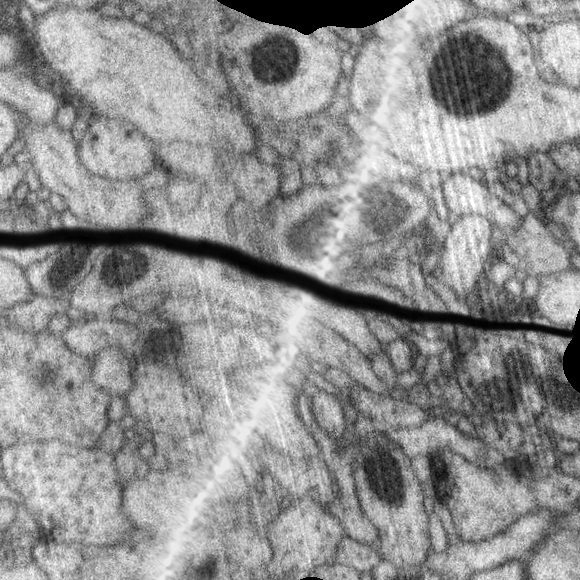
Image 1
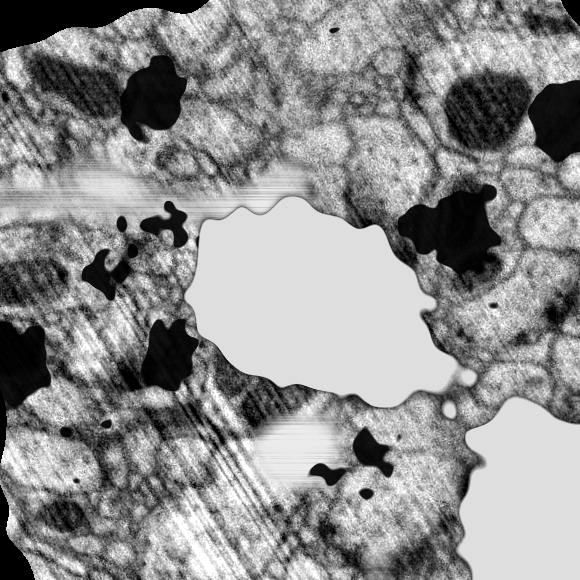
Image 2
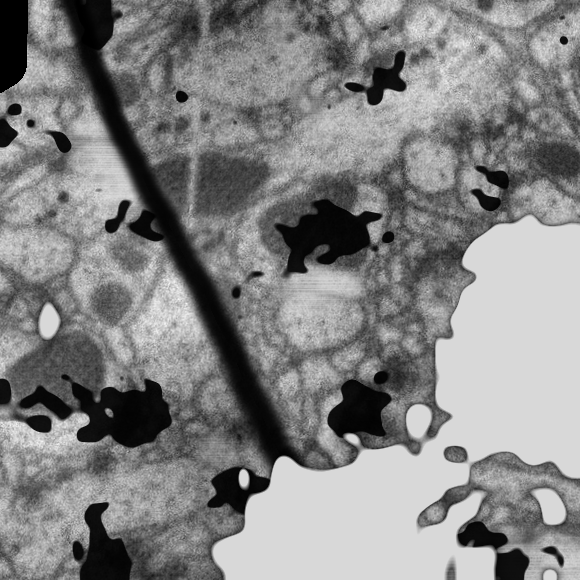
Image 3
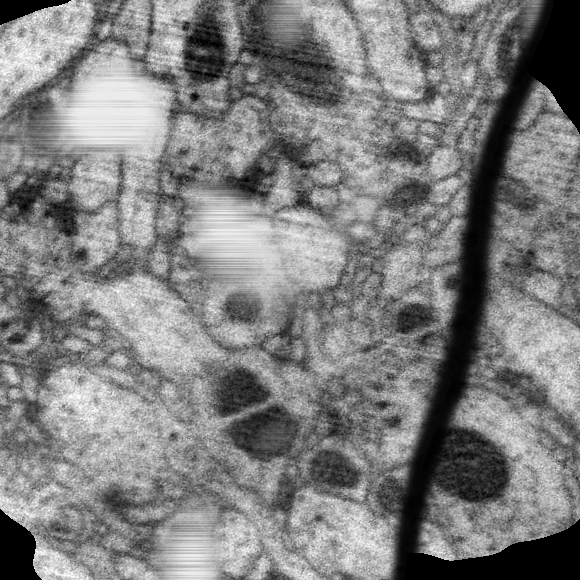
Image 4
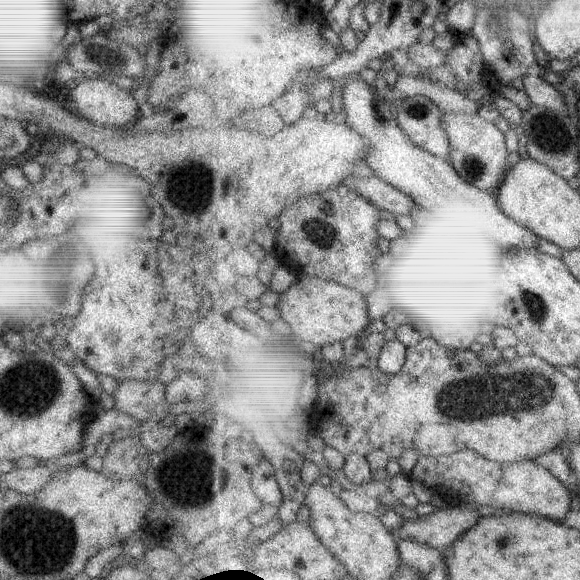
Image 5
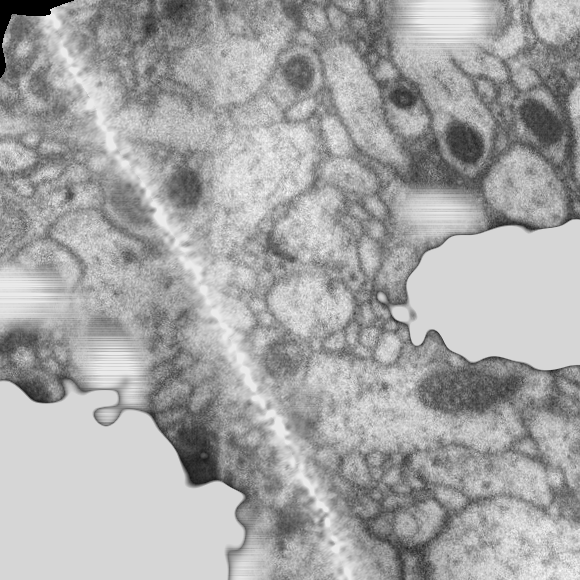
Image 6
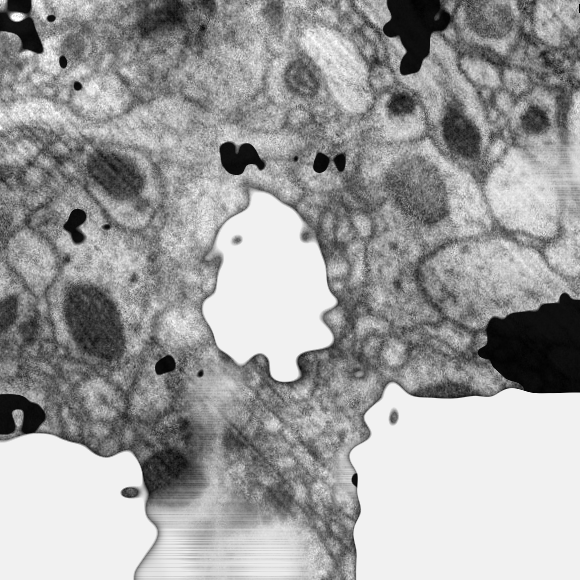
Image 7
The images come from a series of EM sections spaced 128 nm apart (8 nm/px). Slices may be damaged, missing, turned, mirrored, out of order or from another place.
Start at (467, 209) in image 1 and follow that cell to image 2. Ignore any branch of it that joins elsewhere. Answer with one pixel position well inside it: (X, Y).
(183, 459)

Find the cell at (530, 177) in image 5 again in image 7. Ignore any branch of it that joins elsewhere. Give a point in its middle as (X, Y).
(525, 196)

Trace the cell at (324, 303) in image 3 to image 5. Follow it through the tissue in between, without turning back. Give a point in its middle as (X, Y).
(323, 313)

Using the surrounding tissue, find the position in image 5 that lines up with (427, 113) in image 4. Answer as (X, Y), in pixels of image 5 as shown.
(402, 472)

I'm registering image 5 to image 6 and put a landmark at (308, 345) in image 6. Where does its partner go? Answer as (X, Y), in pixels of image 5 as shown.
(312, 353)

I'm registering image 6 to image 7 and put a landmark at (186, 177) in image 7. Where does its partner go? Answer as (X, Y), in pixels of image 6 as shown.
(181, 169)

